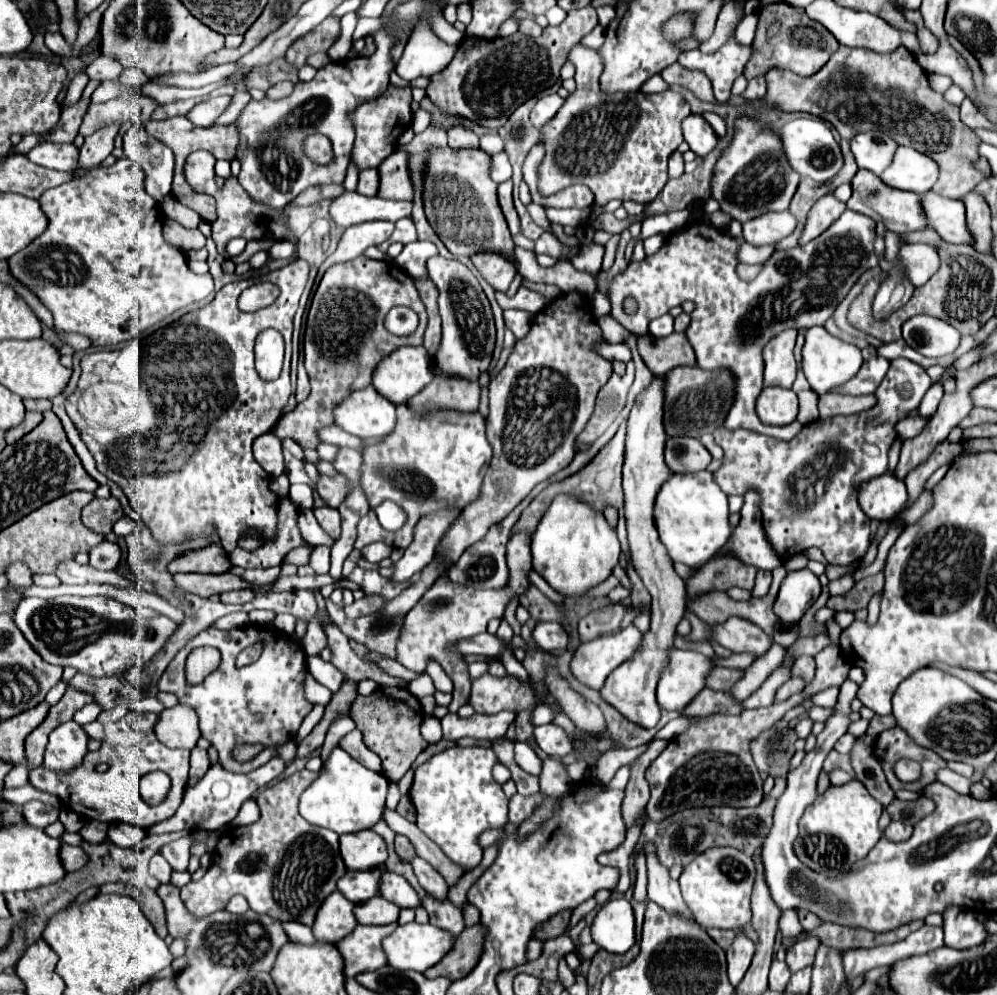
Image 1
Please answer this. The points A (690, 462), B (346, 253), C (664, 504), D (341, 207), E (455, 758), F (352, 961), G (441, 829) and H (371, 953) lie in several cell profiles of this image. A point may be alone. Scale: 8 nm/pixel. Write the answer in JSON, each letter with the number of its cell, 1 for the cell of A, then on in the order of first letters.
{"A":1,"B":2,"C":3,"D":4,"E":5,"F":6,"G":5,"H":6}

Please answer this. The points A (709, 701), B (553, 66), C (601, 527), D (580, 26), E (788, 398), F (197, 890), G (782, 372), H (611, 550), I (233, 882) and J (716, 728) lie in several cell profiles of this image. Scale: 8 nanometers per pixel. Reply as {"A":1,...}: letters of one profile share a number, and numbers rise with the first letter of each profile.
{"A":1,"B":2,"C":3,"D":2,"E":4,"F":5,"G":6,"H":3,"I":5,"J":7}

